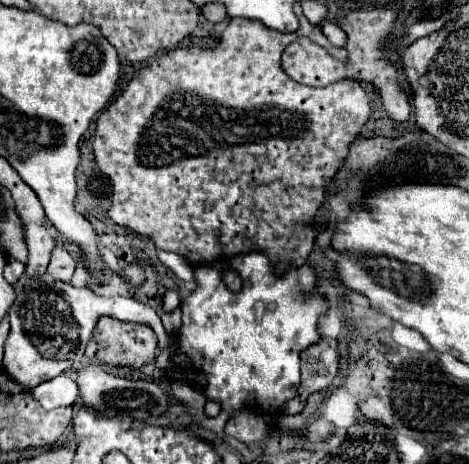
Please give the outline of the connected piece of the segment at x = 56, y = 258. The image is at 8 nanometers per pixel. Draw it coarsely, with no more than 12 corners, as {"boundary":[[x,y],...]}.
{"boundary":[[55,246],[47,274],[69,282],[75,272],[75,258]]}

